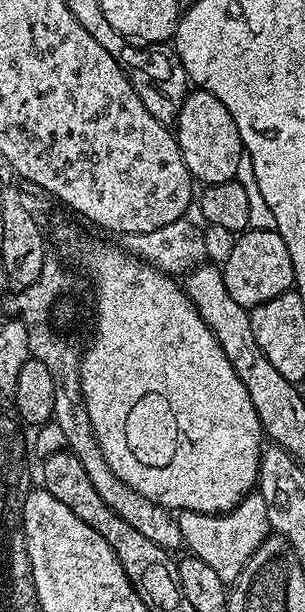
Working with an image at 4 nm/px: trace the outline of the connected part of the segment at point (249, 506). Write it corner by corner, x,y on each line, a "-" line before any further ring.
258,491
243,497
229,513
199,513
198,511
179,510
175,514
180,532
180,540
187,552
200,557
202,563
211,567
225,583
231,583
242,575
246,563
258,551
260,544
270,535
266,499

